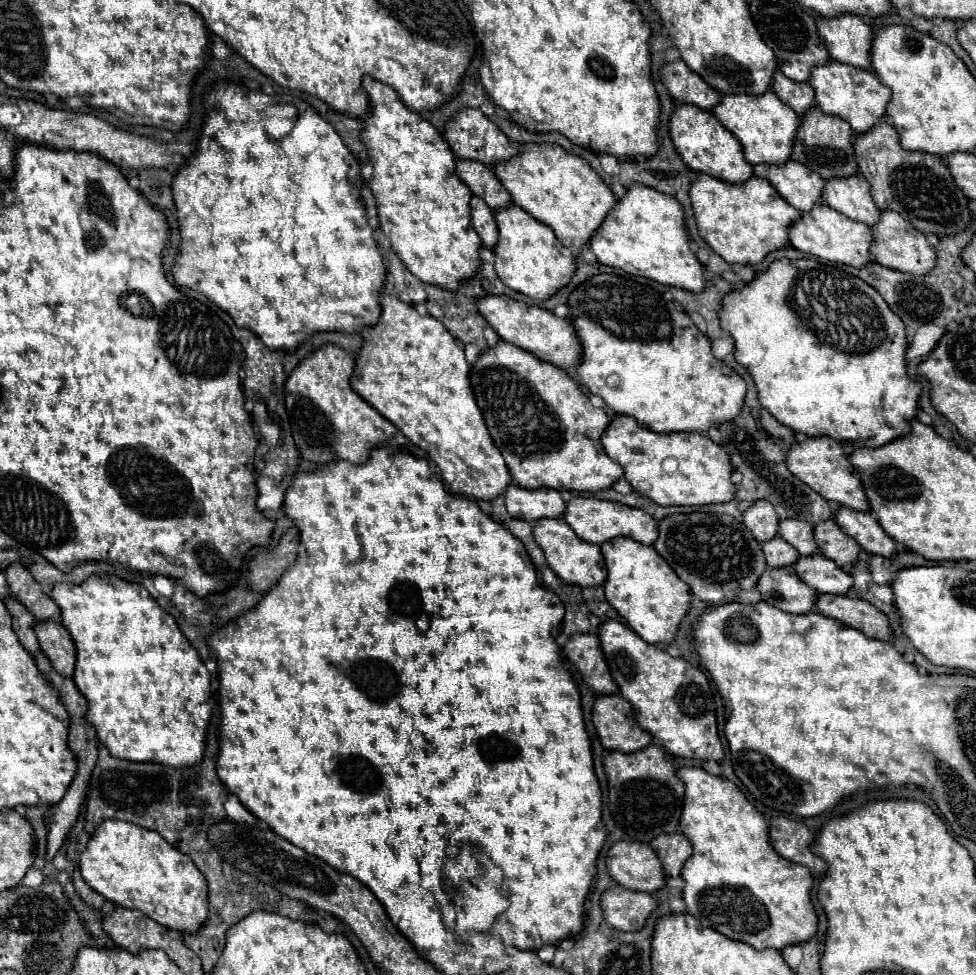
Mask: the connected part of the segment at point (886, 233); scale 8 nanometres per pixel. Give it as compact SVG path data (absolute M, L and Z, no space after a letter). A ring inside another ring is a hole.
M882 211L882 217L878 225L872 227L874 231L874 243L872 243L872 257L876 263L896 269L902 273L914 273L914 275L926 275L936 265L936 249L928 243L926 235L920 233L906 221L900 213L894 211Z

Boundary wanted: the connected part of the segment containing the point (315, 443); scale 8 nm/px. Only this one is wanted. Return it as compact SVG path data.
M324 345L320 351L308 355L284 385L296 449L302 459L312 461L316 467L342 459L360 465L370 457L370 449L378 443L390 443L398 431L352 389L350 377L354 369L356 361L350 353L338 345Z

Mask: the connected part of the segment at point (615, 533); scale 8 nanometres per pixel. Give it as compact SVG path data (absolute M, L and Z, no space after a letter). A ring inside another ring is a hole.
M574 497L568 501L568 507L564 511L564 521L588 543L602 545L604 541L610 541L614 537L630 537L636 539L644 545L654 545L658 539L658 521L634 507L622 505L622 503L612 503L612 501L600 501L594 497Z

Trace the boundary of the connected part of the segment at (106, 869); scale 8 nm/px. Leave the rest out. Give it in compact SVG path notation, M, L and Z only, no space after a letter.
M102 821L80 857L80 871L84 881L114 905L138 909L166 929L196 933L208 919L208 881L204 873L164 837L134 823Z

